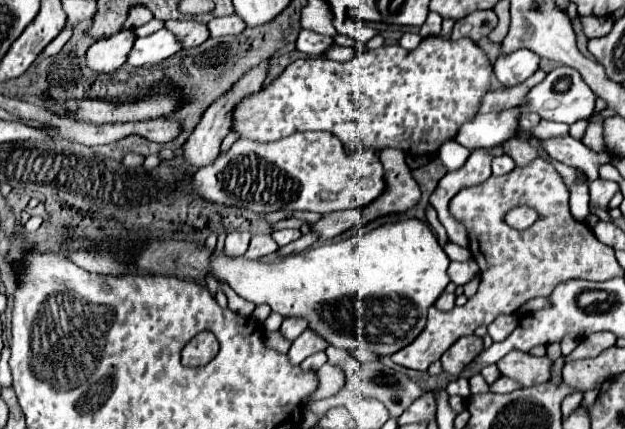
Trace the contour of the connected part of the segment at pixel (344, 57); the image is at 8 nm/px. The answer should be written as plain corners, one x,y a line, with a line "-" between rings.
335,45
335,47
327,53
327,57
329,57
329,59
335,59
335,61
349,61
349,59
353,59
353,55
355,55
353,49
349,49
349,47
339,47
339,45

